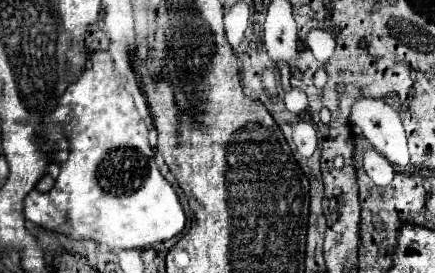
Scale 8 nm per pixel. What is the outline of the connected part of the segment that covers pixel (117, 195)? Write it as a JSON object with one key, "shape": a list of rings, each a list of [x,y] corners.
{"shape":[[[98,51],[90,59],[90,67],[84,69],[80,79],[64,91],[58,99],[58,107],[50,113],[54,123],[60,123],[70,141],[68,161],[62,163],[60,175],[48,193],[32,189],[24,199],[24,215],[36,225],[52,231],[66,233],[74,239],[94,239],[106,245],[110,251],[118,249],[146,249],[154,243],[168,241],[182,233],[186,227],[186,215],[174,193],[172,185],[160,175],[154,161],[154,151],[148,143],[148,127],[136,111],[132,95],[126,91],[126,79],[114,75],[114,61]]]}

